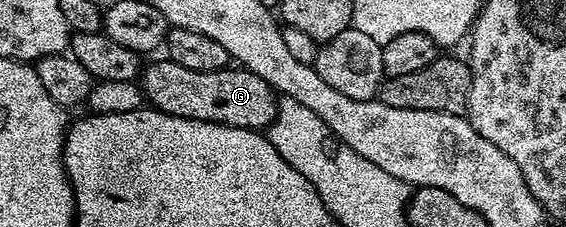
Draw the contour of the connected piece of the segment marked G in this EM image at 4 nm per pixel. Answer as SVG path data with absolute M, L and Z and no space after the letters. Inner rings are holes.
M172 60L153 62L144 67L143 91L148 105L164 114L179 116L187 120L203 120L224 126L234 126L244 130L264 131L277 116L278 95L269 87L267 80L259 80L255 72L244 68L226 68L215 72L191 72L191 68L183 68L183 64L175 64Z

